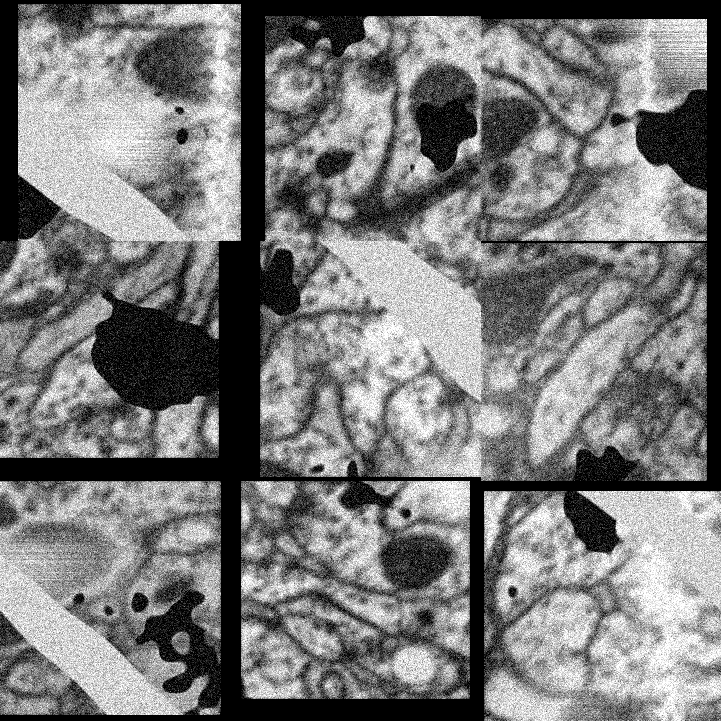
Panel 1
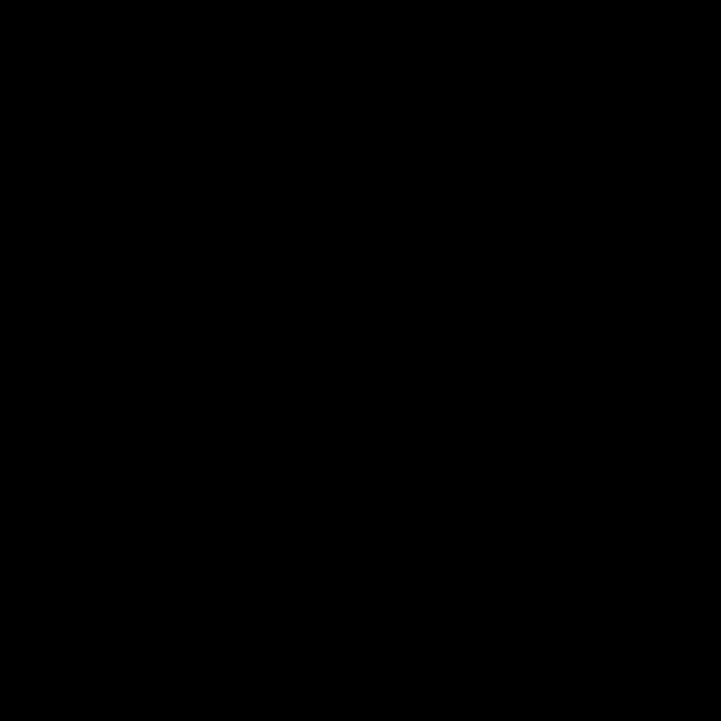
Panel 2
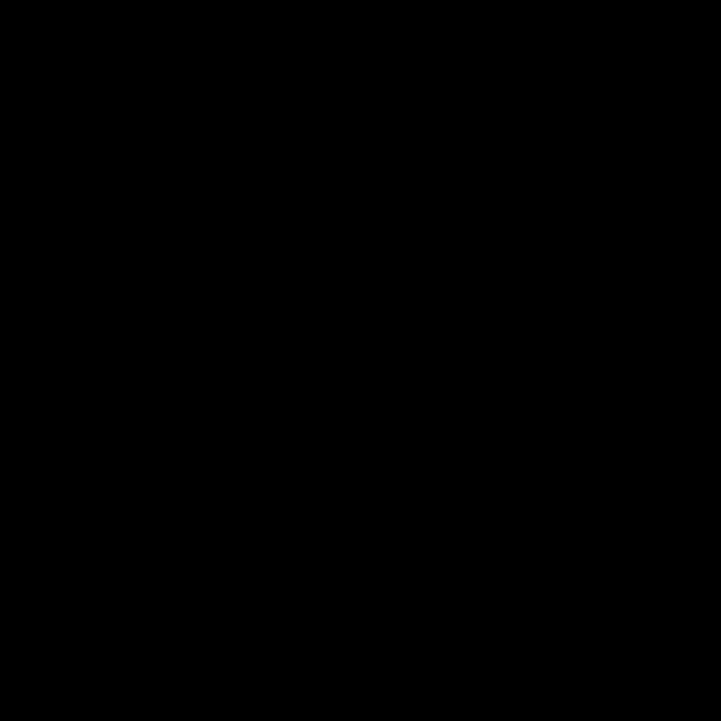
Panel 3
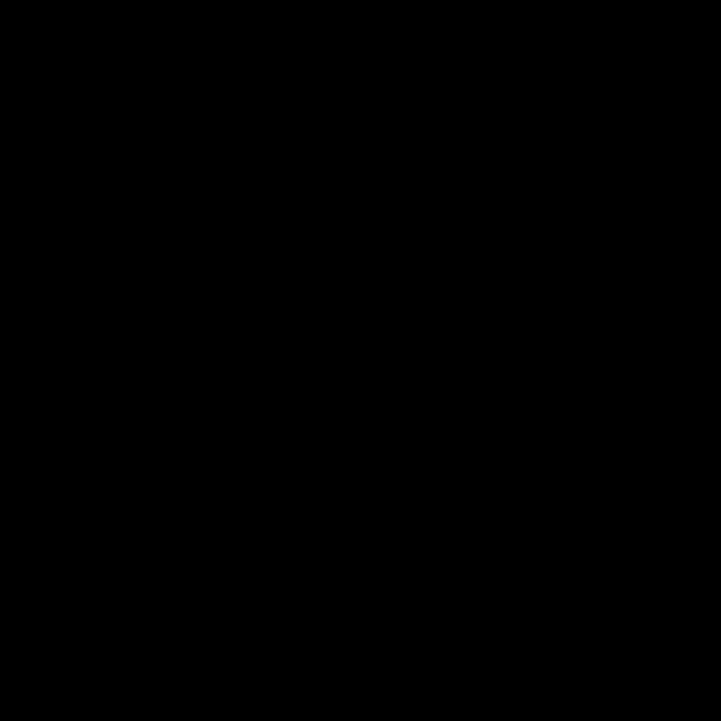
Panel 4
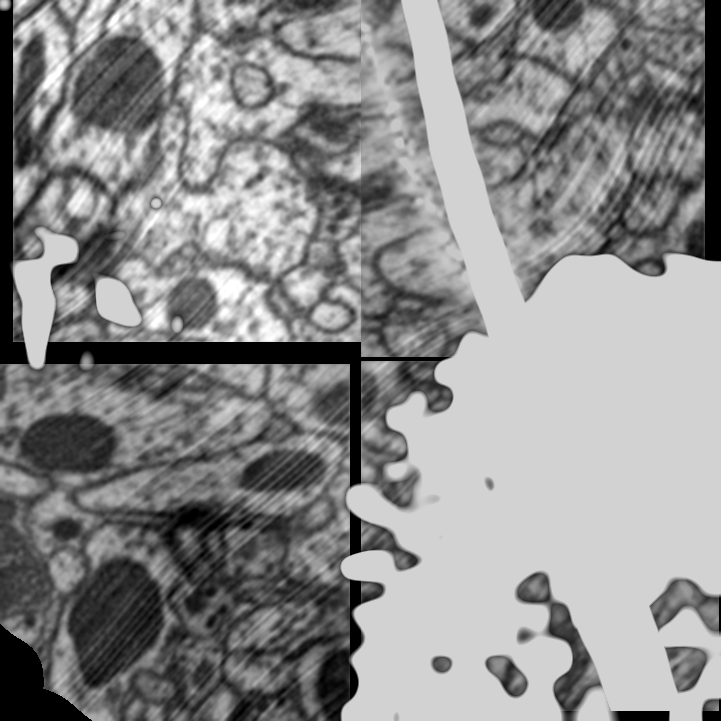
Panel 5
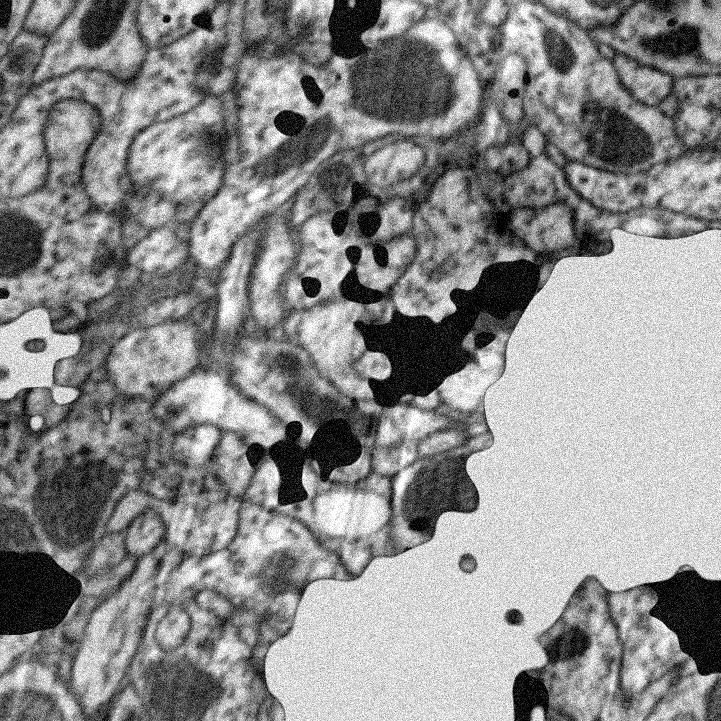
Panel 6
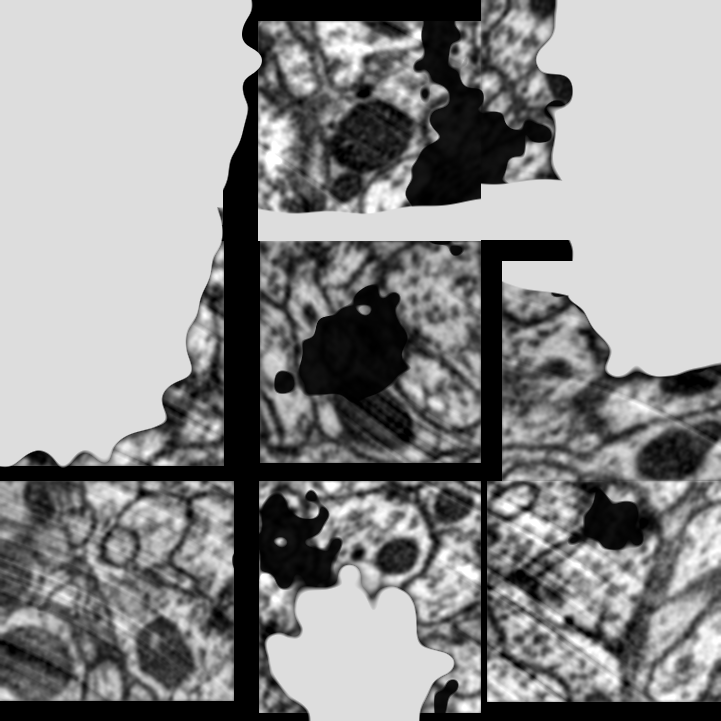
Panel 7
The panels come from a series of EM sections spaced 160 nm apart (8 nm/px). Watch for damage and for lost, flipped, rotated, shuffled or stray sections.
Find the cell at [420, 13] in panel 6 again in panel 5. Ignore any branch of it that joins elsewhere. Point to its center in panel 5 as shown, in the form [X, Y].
[341, 34]

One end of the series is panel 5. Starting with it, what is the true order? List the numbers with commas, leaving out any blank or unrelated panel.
5, 7, 6, 1

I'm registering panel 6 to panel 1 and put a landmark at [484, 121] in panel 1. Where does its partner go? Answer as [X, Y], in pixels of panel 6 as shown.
[265, 556]

